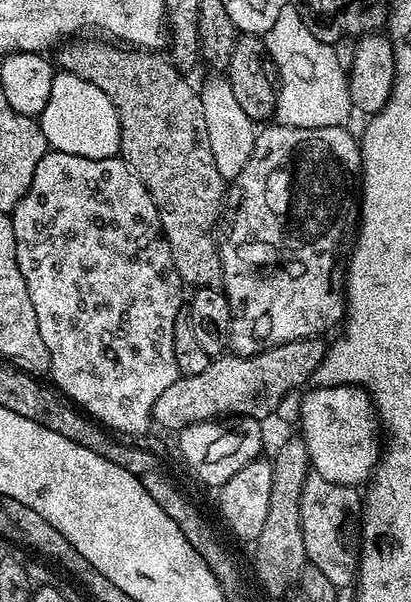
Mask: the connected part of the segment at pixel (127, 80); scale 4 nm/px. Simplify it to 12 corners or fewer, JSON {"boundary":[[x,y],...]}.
{"boundary":[[67,41],[120,157],[150,189],[176,272],[221,287],[224,179],[201,93],[161,53]]}

